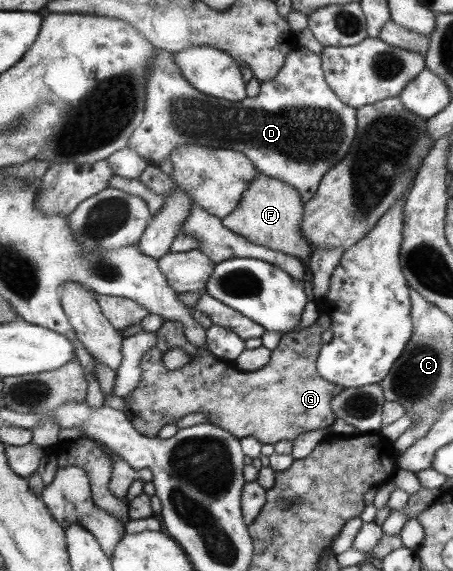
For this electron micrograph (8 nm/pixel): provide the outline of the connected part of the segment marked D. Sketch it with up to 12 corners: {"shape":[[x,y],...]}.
{"shape":[[298,46],[255,97],[224,101],[154,49],[127,147],[233,150],[304,203],[356,118]]}

